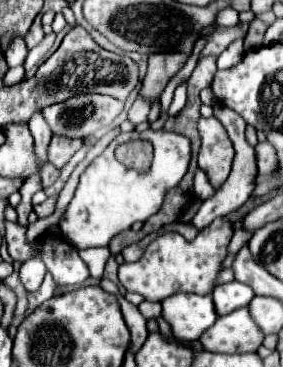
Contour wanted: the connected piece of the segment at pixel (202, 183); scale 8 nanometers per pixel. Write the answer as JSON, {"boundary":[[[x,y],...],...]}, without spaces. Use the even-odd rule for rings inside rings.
{"boundary":[[[201,168],[195,172],[193,182],[193,193],[201,201],[211,197],[213,192],[215,192],[215,188],[211,186],[211,182],[207,180],[207,174],[205,174]]]}

